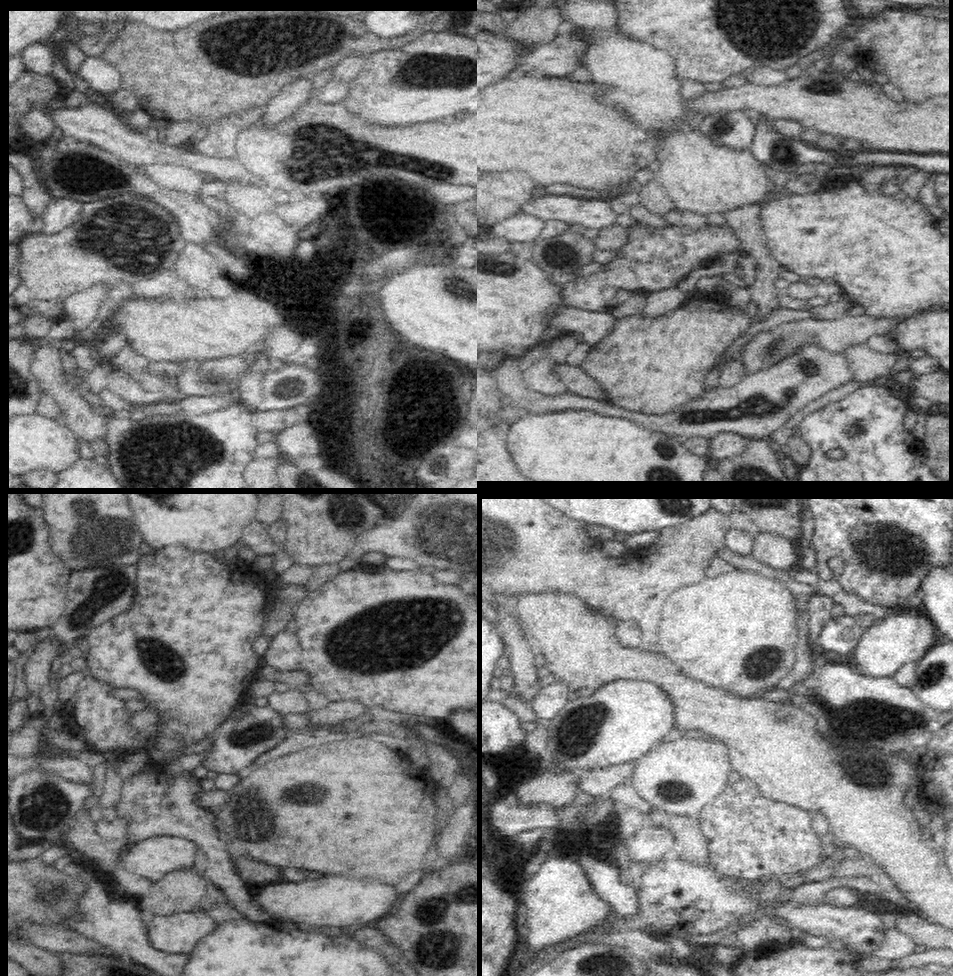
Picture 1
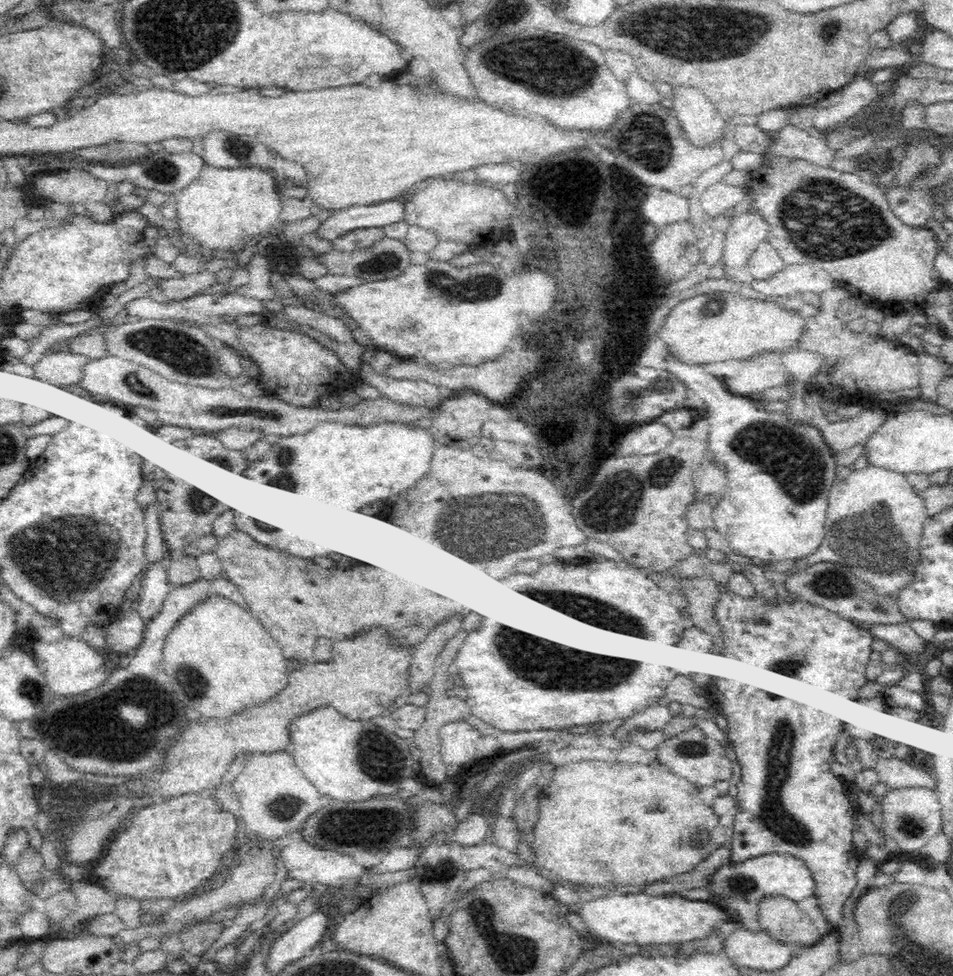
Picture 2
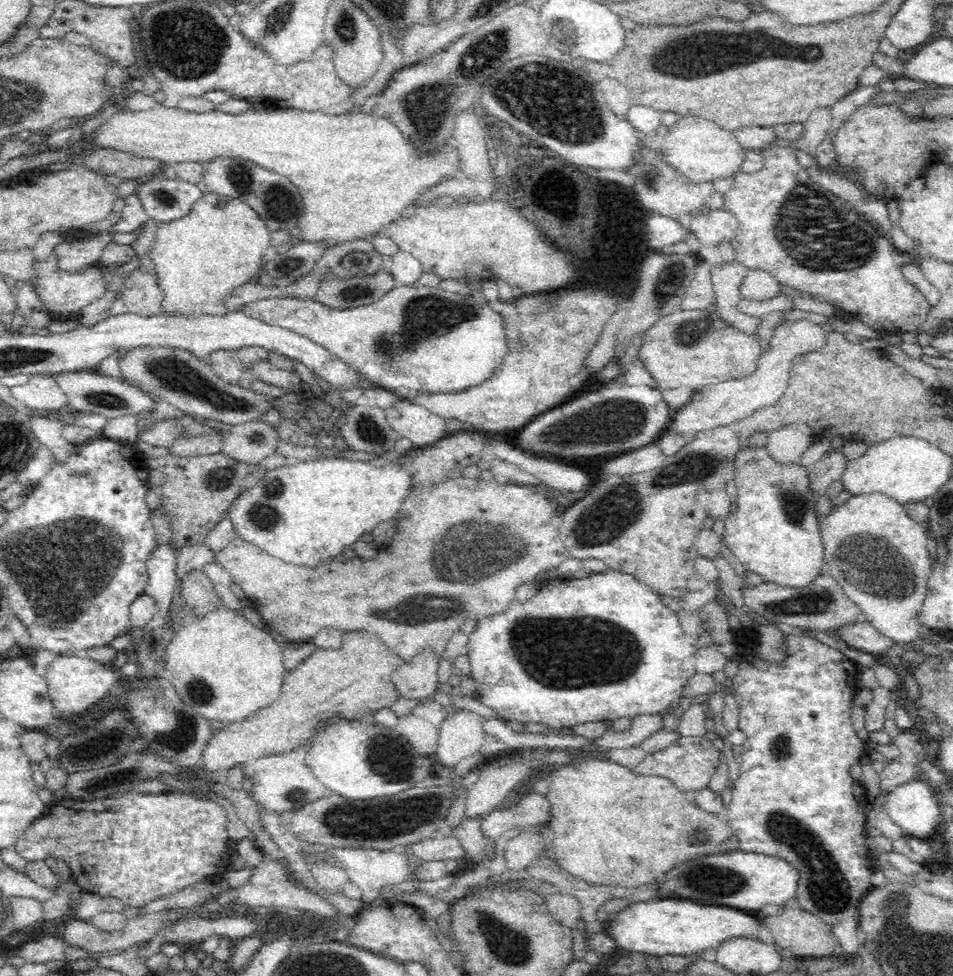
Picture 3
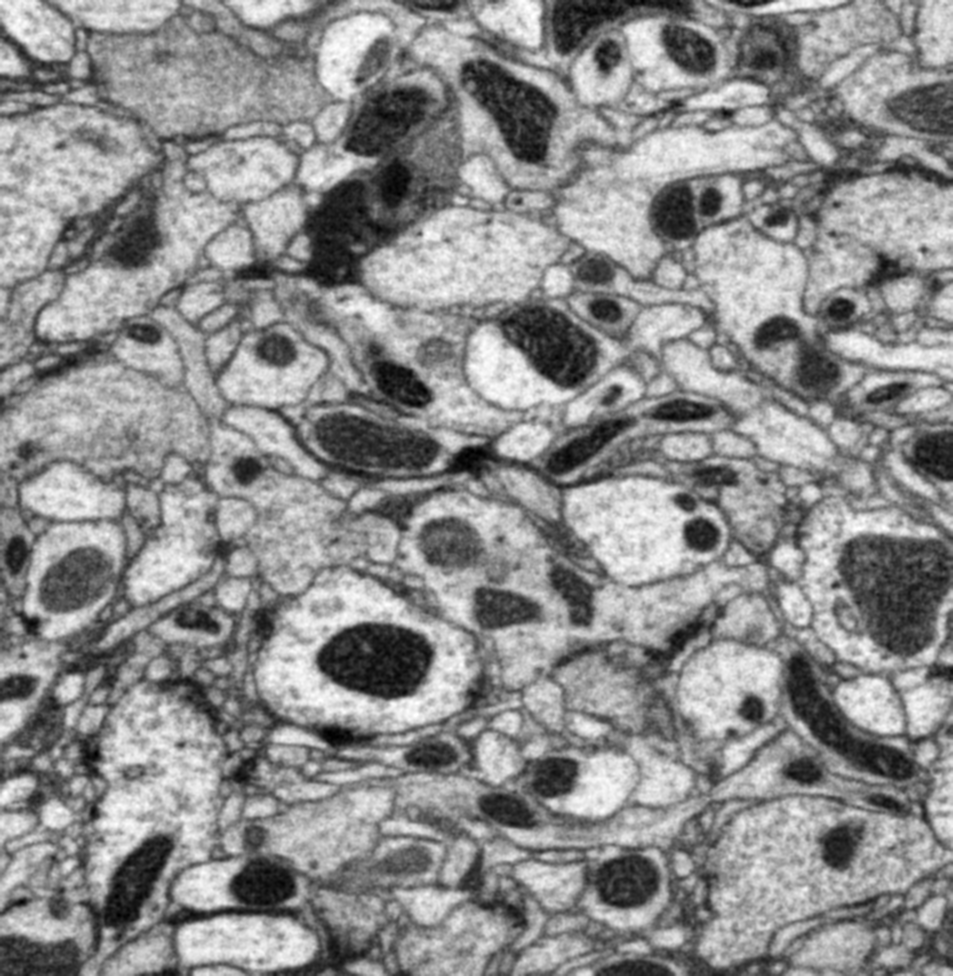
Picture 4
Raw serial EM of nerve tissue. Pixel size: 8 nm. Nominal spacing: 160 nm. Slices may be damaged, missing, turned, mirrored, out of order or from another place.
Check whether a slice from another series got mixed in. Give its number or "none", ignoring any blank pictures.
none

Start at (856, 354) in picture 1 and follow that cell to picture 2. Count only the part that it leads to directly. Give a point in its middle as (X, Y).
(62, 369)

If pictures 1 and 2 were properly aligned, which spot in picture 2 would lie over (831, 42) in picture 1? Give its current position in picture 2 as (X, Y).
(119, 44)

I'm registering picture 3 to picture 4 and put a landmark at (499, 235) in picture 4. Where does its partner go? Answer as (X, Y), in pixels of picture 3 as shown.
(453, 235)

